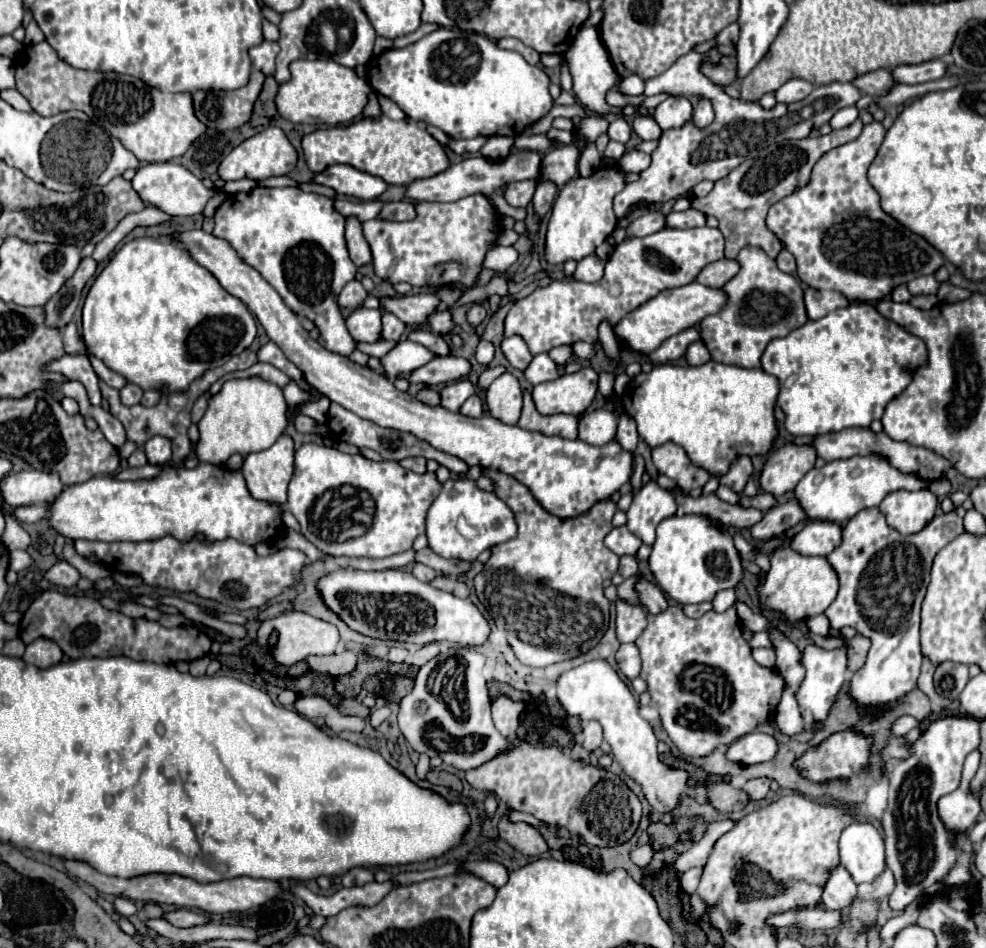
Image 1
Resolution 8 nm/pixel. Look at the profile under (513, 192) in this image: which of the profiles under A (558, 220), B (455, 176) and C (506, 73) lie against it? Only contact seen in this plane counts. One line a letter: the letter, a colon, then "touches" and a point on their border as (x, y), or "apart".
A: apart
B: touches (522, 180)
C: apart

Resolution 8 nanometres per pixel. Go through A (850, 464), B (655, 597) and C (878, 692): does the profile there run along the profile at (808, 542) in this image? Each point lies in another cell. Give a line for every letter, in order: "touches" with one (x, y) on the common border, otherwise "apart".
A: touches (827, 520)
B: apart
C: touches (840, 542)

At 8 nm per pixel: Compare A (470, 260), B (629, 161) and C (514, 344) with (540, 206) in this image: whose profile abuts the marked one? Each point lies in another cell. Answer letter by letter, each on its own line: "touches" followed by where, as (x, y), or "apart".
A: apart
B: apart
C: apart

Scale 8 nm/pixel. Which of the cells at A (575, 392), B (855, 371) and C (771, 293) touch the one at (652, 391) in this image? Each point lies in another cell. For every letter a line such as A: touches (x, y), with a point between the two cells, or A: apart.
A: apart
B: touches (777, 382)
C: touches (734, 364)

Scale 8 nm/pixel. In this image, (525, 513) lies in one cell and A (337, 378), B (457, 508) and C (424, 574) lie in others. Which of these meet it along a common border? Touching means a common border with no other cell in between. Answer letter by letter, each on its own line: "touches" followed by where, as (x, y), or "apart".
A: touches (537, 499)
B: touches (514, 517)
C: apart

